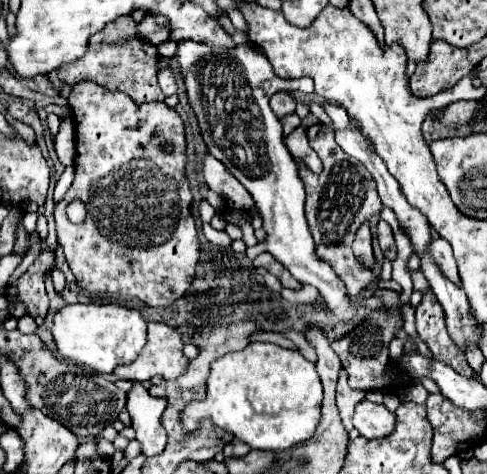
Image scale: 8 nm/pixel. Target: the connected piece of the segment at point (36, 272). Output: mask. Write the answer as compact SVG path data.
M41 251L37 261L17 281L19 299L27 305L31 317L45 317L47 315L49 299L45 293L45 269L53 263L53 259L55 259L55 255L51 251Z

